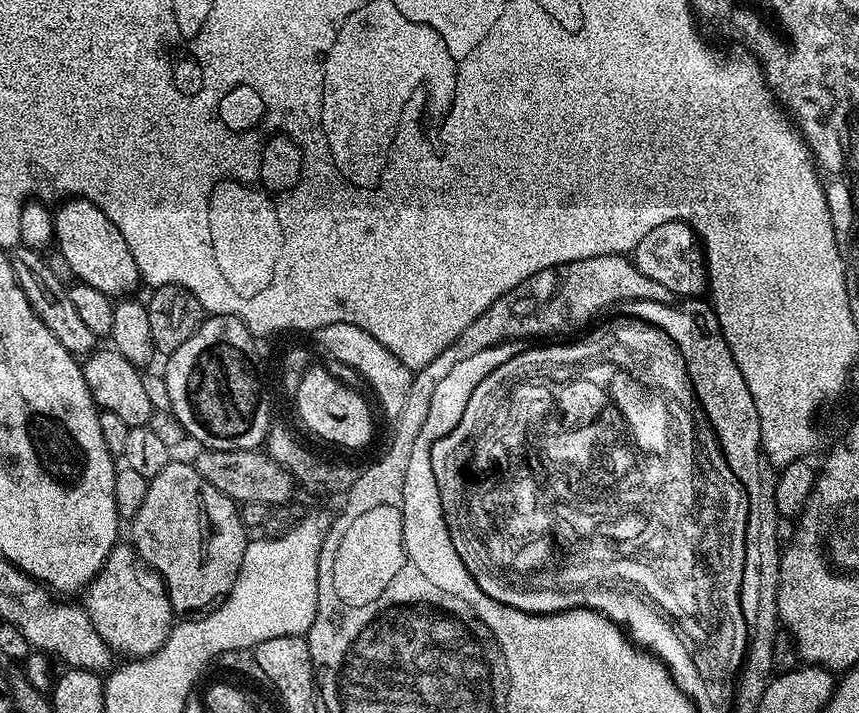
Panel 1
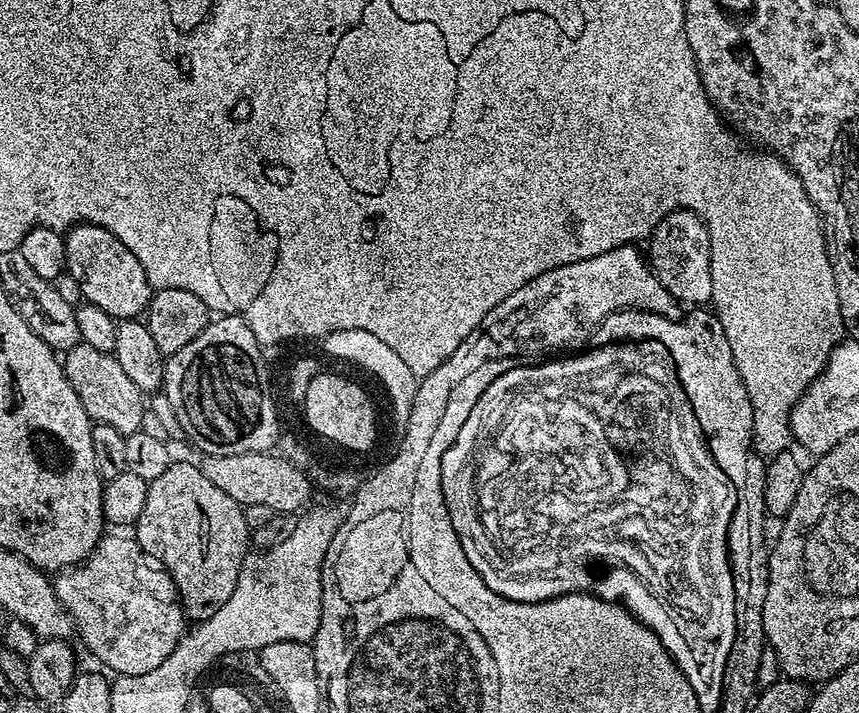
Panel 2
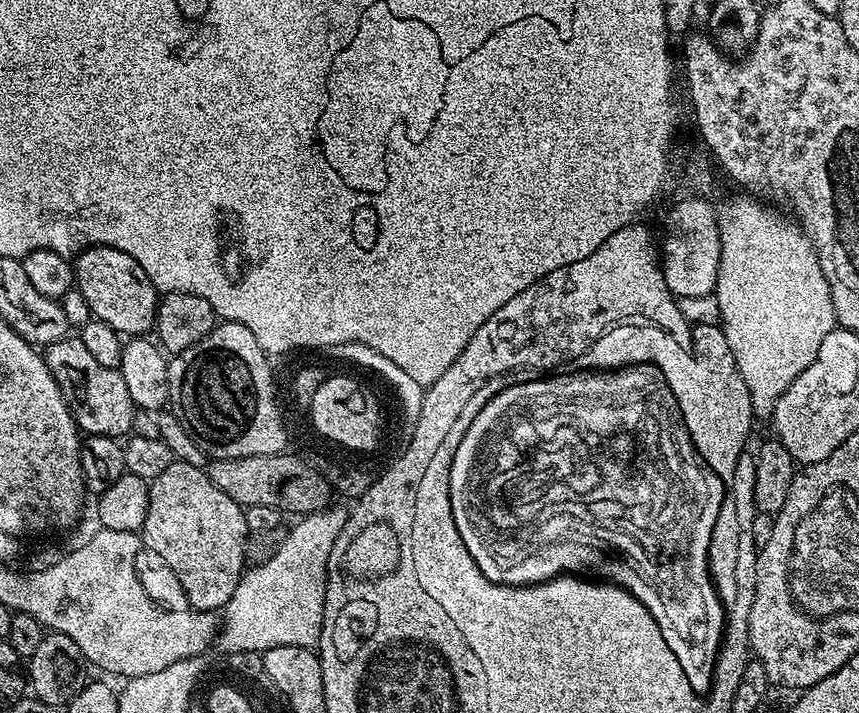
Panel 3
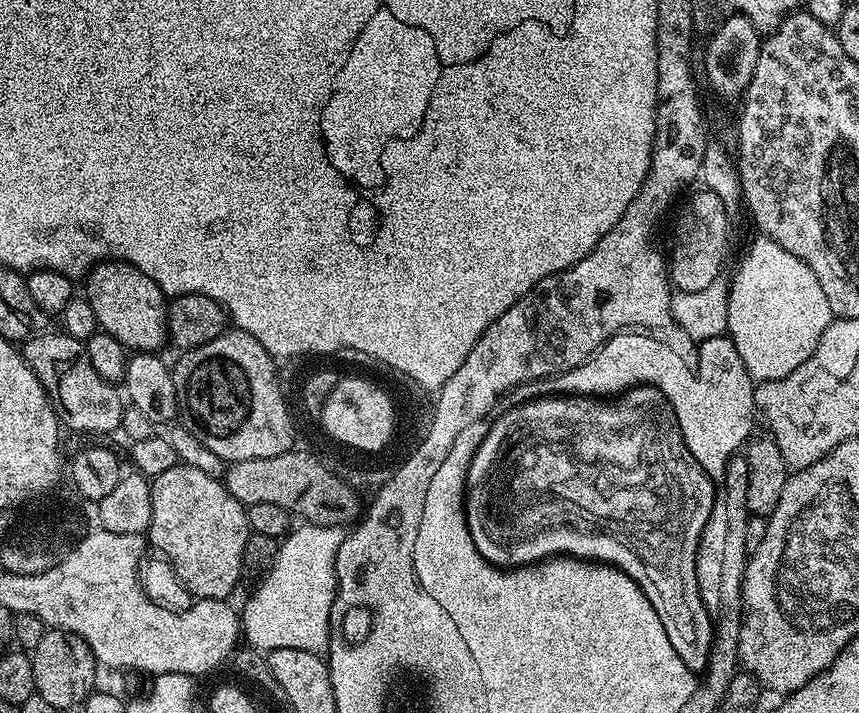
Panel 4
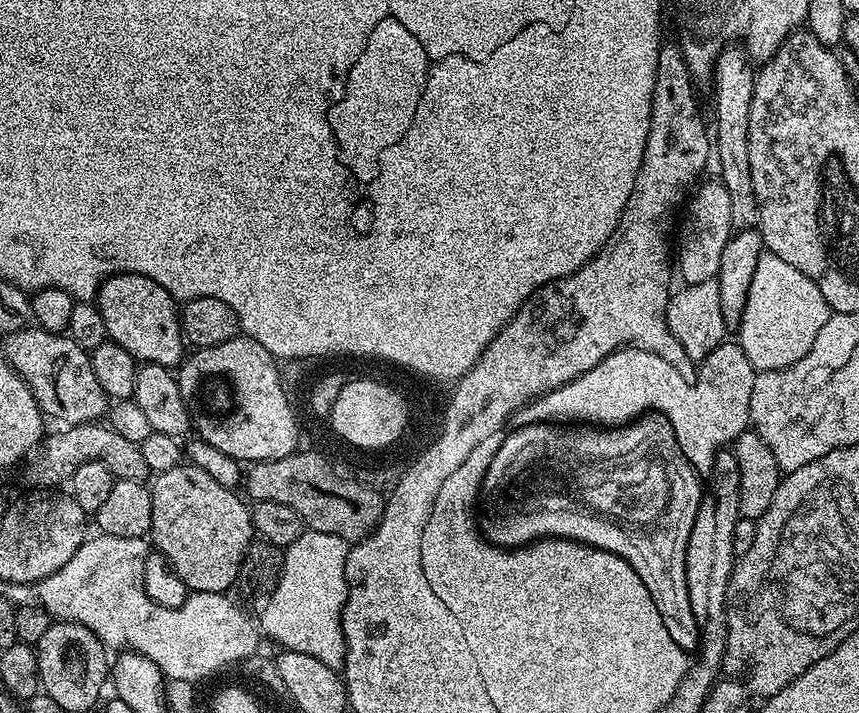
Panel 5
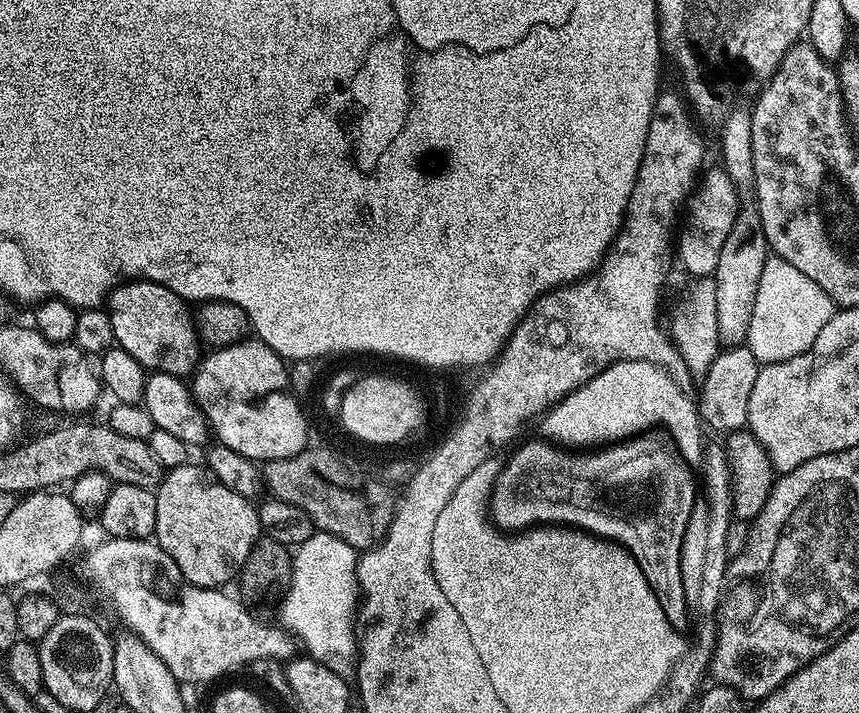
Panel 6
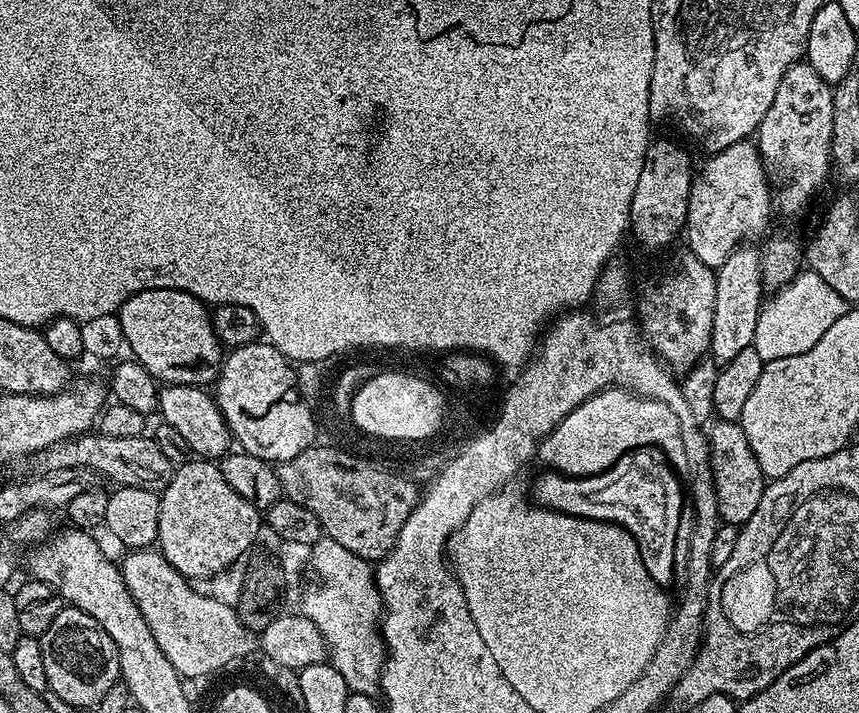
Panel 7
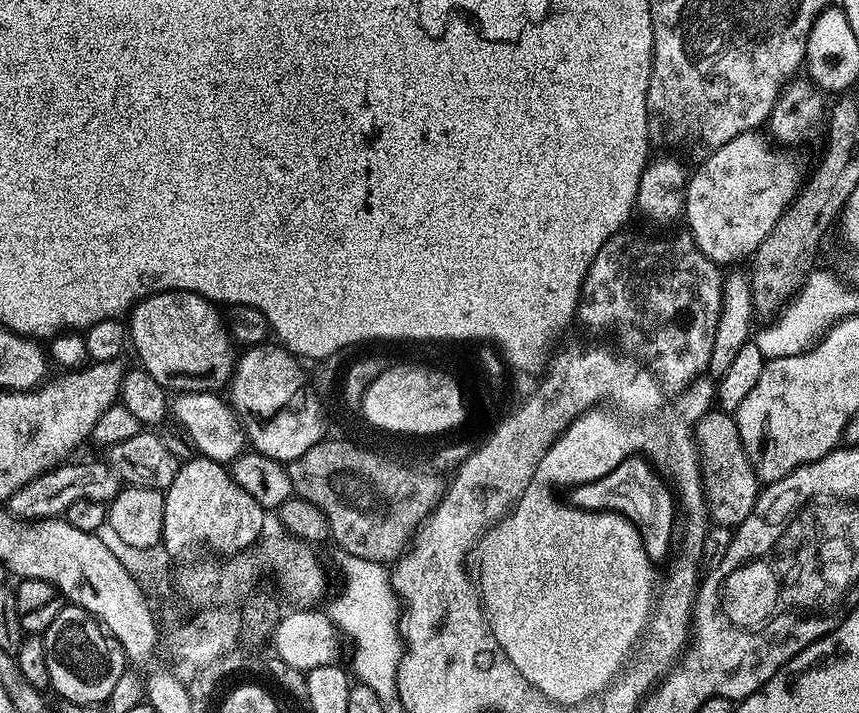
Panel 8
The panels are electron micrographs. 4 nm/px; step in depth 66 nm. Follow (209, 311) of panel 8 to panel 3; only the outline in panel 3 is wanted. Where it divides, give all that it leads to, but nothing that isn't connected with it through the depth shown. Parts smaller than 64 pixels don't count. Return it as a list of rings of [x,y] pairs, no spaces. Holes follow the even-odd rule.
[[[94,245],[85,248],[74,260],[74,288],[82,292],[91,315],[106,322],[124,338],[140,338],[153,331],[156,322],[158,293],[146,270],[122,250]]]

